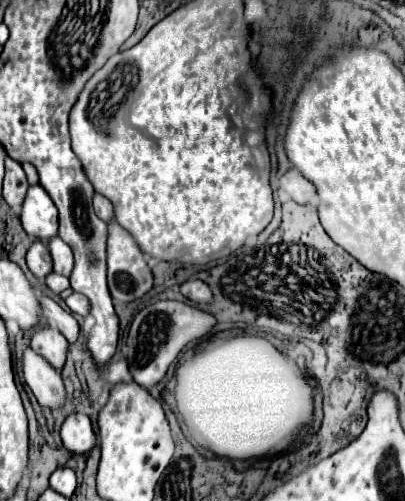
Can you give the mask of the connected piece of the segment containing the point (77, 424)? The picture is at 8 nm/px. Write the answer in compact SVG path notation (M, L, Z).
M74 413L64 419L60 437L70 453L88 453L96 445L96 435L90 417L82 413Z

